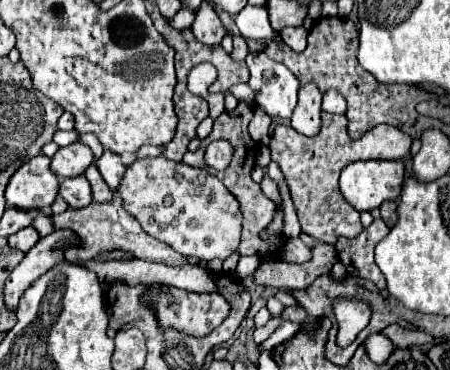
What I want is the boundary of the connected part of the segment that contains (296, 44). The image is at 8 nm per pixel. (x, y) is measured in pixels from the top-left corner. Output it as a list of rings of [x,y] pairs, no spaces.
[[[285,27],[279,31],[279,35],[281,35],[283,43],[297,53],[301,53],[301,49],[307,47],[307,29],[305,27]]]

